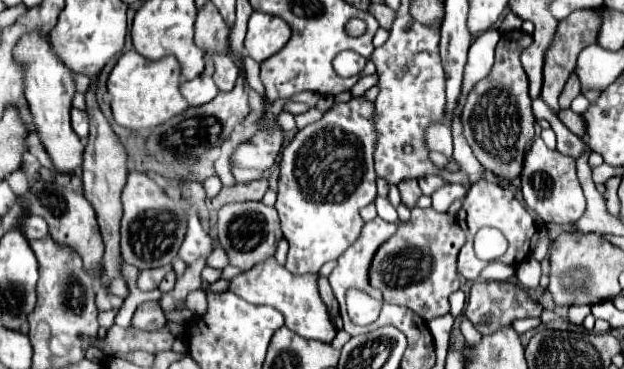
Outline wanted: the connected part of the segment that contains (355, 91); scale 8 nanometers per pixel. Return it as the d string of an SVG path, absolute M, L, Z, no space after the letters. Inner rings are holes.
M368 75L368 77L362 77L354 87L352 87L352 95L358 97L358 95L364 95L370 87L374 87L378 83L378 75Z

